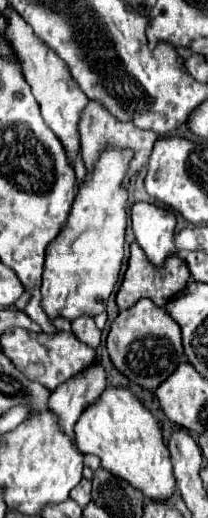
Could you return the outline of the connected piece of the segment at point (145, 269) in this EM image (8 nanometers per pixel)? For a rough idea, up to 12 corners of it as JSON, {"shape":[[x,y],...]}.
{"shape":[[133,242],[117,292],[121,310],[139,298],[165,306],[191,278],[177,254],[157,268]]}

